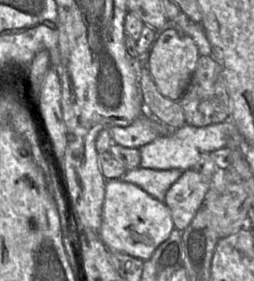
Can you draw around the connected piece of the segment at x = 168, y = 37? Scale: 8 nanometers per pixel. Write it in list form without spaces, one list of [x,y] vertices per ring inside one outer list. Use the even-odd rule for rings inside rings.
[[[168,27],[155,39],[147,54],[148,68],[160,93],[173,101],[179,101],[196,69],[199,51],[194,40],[180,27]]]

